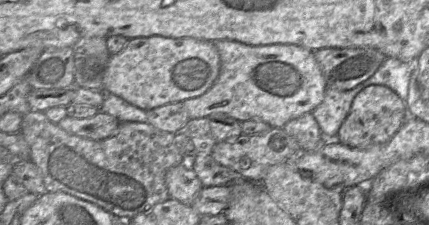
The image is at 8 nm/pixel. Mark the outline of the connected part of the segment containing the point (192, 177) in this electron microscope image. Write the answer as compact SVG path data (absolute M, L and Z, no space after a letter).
M188 161L170 168L166 172L165 182L169 198L185 205L190 205L203 188Z

